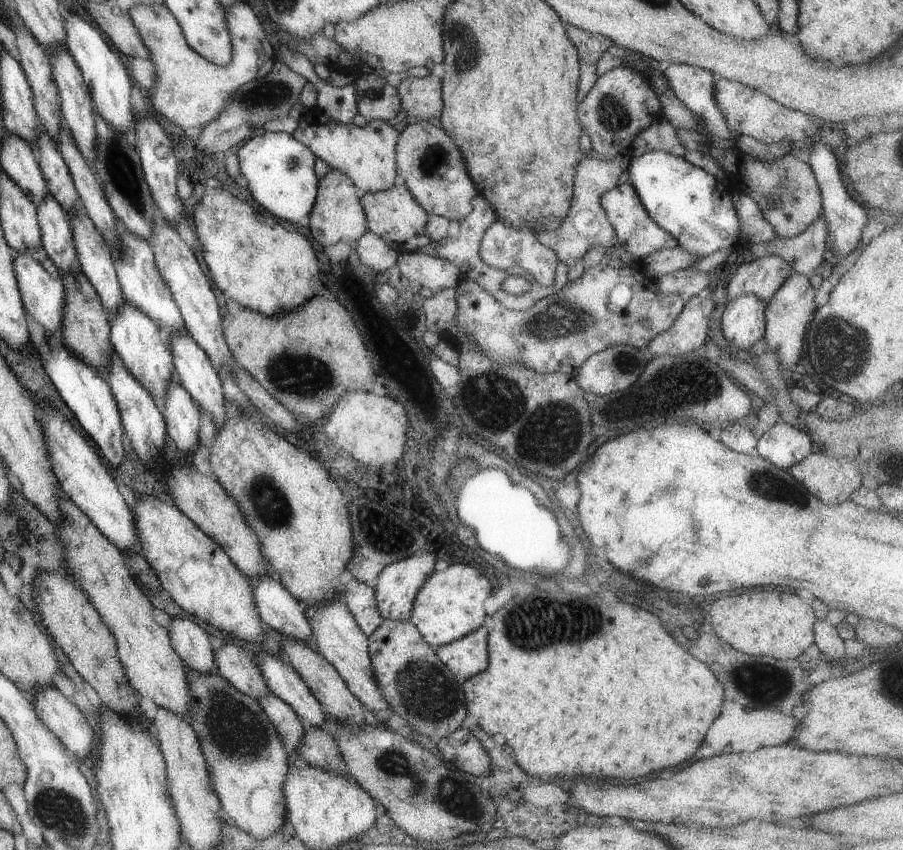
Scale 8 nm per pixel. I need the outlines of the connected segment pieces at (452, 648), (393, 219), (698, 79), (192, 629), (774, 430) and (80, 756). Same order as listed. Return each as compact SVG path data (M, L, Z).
M484 624L469 634L438 646L434 651L438 659L453 673L457 682L484 671L488 665L487 635Z
M404 185L392 186L391 188L374 193L363 193L359 198L362 206L366 227L374 235L380 236L395 252L403 248L409 253L417 252L418 247L431 243L430 238L424 234L424 226L429 215L419 206L413 195Z
M668 63L662 74L684 107L702 120L700 125L708 135L717 139L733 137L716 107L713 91L716 78L712 72L687 63Z
M171 618L167 634L171 648L189 671L202 675L217 673L212 639L197 624L188 619Z
M775 423L758 438L753 453L778 469L787 470L813 449L806 434L787 423Z
M47 687L38 689L36 698L31 701L38 719L63 743L75 760L78 762L86 759L90 750L96 747L96 733L72 700L65 698L57 689Z

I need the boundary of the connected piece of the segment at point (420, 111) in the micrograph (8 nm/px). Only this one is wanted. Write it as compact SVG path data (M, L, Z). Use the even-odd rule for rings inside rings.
M433 75L422 78L407 76L396 91L406 114L421 121L436 122L442 111L442 82Z

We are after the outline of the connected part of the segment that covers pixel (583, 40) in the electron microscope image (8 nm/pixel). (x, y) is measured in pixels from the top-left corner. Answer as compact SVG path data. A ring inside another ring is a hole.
M567 25L565 30L566 35L575 45L578 52L580 71L578 85L576 86L576 100L579 102L589 92L595 80L597 80L596 62L614 42L607 37L593 34L574 26Z

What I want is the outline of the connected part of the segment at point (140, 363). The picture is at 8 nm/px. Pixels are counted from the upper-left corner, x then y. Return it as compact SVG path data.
M125 300L114 313L109 313L109 326L113 352L131 376L149 393L153 402L161 407L167 384L174 377L172 354L164 339L164 332L154 320L147 318Z

